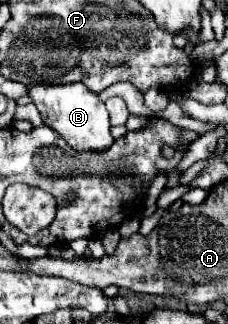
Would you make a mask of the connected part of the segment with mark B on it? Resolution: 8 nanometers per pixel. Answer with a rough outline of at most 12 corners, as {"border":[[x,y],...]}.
{"border":[[85,84],[29,86],[29,96],[73,150],[113,144],[109,114]]}

